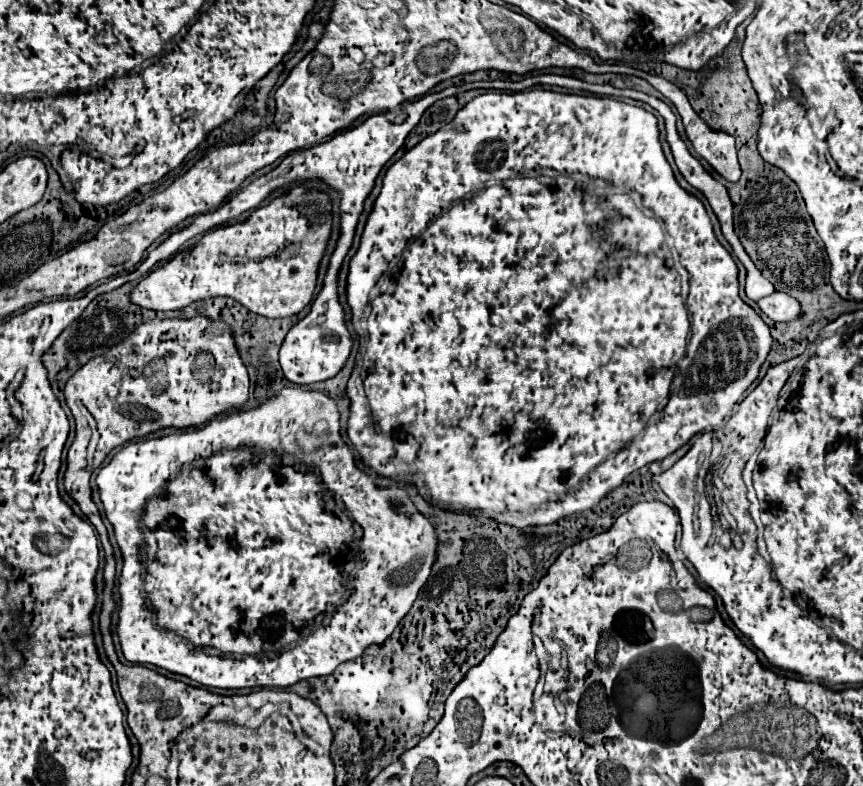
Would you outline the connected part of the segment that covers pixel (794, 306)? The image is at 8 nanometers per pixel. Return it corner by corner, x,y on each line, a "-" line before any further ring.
775,292
757,304
775,322
789,322
799,316
799,302
785,292

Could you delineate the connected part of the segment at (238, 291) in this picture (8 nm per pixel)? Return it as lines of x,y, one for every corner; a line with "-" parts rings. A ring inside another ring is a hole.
295,186
289,194
257,208
249,220
207,232
199,242
177,252
169,262
149,272
133,288
131,300
151,310
181,310
199,300
227,296
241,302
251,312
267,318
285,318
299,314
313,300
317,268
331,232
329,198
305,198
305,192
307,188

